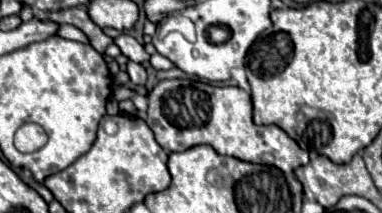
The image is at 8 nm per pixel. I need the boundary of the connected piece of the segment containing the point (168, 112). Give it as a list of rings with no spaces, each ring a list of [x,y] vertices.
[[[165,79],[165,81],[159,81],[151,93],[149,93],[149,117],[147,117],[147,125],[151,127],[157,143],[167,149],[167,151],[185,151],[189,147],[195,147],[195,145],[211,145],[219,155],[231,155],[231,157],[237,157],[241,161],[249,161],[249,163],[259,163],[259,165],[273,165],[277,167],[284,174],[289,174],[294,172],[299,166],[303,166],[309,163],[309,151],[301,149],[281,127],[277,125],[255,125],[253,119],[251,119],[251,95],[247,91],[243,91],[241,87],[213,87],[209,83],[203,83],[199,79]]]

